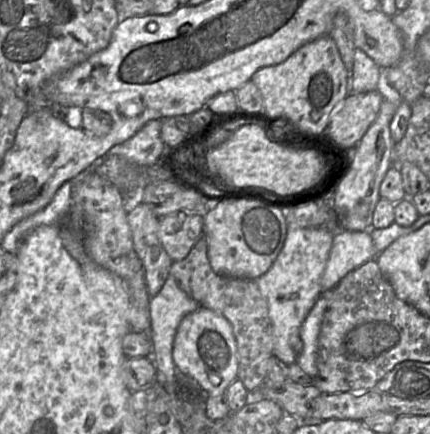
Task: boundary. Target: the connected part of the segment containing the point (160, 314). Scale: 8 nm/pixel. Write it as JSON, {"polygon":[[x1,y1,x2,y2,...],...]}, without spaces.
{"polygon":[[168,276,161,290,150,299,150,339,153,345,152,360,158,372,158,383,176,383,176,367,173,361,173,343,177,329,182,319,199,308,199,303,189,297,176,283,172,276]]}

